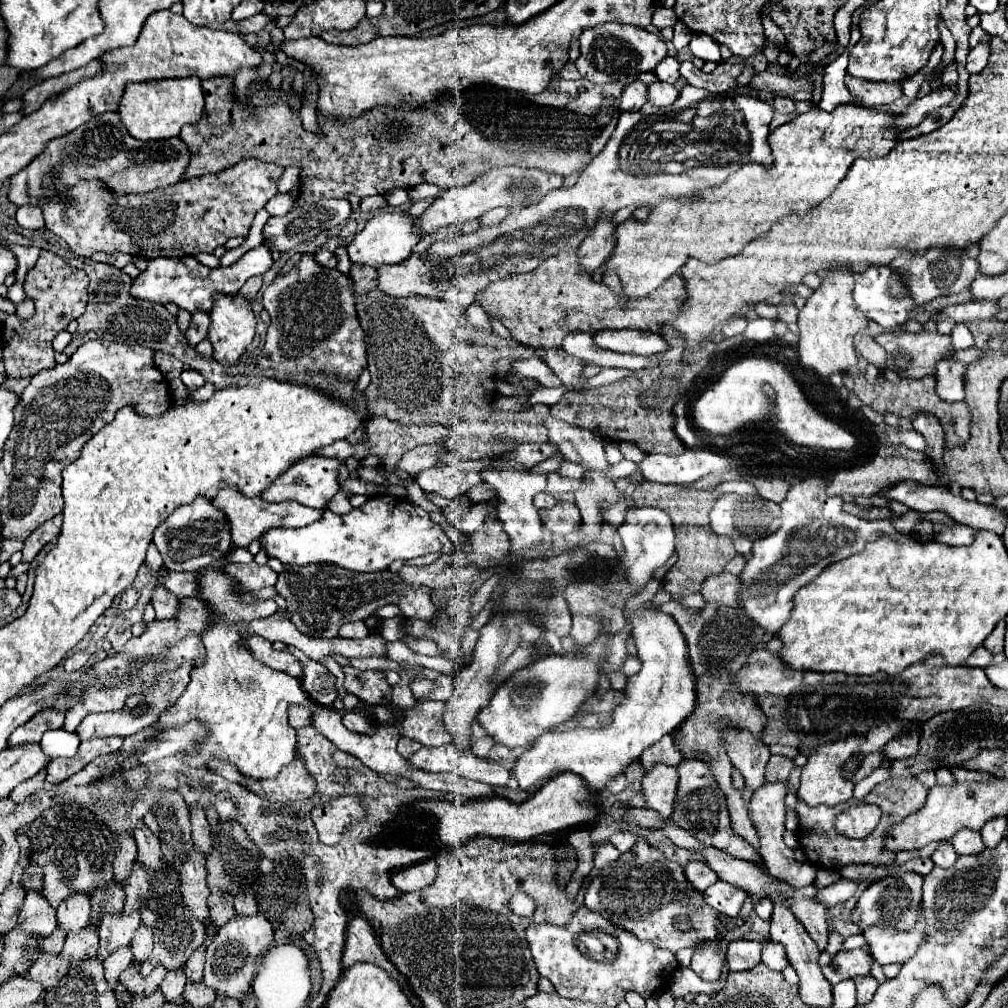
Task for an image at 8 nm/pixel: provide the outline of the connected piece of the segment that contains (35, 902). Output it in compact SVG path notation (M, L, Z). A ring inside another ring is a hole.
M30 891L18 915L18 927L26 933L46 939L56 929L56 911L38 891Z

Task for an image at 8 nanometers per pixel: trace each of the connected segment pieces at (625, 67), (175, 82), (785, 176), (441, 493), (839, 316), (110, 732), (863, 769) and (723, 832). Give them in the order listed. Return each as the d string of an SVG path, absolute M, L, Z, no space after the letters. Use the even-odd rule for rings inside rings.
M604 23L594 29L586 29L580 35L580 51L582 55L576 61L576 69L584 79L590 79L594 83L616 81L618 77L630 81L636 73L654 71L654 67L668 55L666 43L660 39L660 35L654 35L640 27L618 23Z
M160 79L160 81L142 81L128 83L118 105L118 115L128 133L140 141L152 139L170 139L178 137L182 125L196 123L204 111L204 95L200 79Z
M840 105L832 113L812 109L808 113L802 113L794 117L790 123L774 129L768 137L770 149L774 153L774 169L766 171L762 165L748 163L740 167L740 171L732 173L726 183L712 191L704 191L700 199L684 201L682 207L678 201L666 199L662 201L648 217L646 223L640 223L636 219L626 219L620 223L614 231L616 245L612 251L612 257L606 261L602 273L616 273L622 281L624 293L628 297L646 297L650 291L660 287L670 275L680 273L680 267L688 261L688 257L700 259L700 261L720 261L726 255L734 255L742 251L742 247L770 231L774 223L778 223L784 215L806 215L806 211L818 203L822 203L826 197L832 195L836 185L846 177L848 169L852 167L854 159L864 157L884 157L890 153L890 149L896 145L896 135L892 127L888 127L894 121L896 115L880 113L868 107L854 107L854 105Z
M436 465L432 469L422 471L422 475L418 475L418 483L426 495L454 499L454 497L460 497L462 493L466 493L472 485L480 483L480 475L474 471L466 473L452 465ZM420 477L422 477L422 481L420 481ZM430 477L432 477L432 483L426 481Z
M832 269L824 283L806 299L806 305L798 313L798 357L800 363L822 377L830 377L832 373L848 373L856 363L858 355L854 351L852 339L856 333L866 329L868 319L864 315L856 315L856 307L852 301L854 275L850 269Z
M184 663L182 667L178 667L176 671L164 671L160 677L158 677L158 683L152 685L148 691L142 691L142 693L136 693L136 695L130 695L124 709L120 713L96 713L96 715L86 715L84 721L78 725L76 729L76 735L80 737L80 741L86 741L86 739L94 739L94 737L128 737L128 735L134 735L138 733L140 729L148 727L150 723L154 723L160 713L164 709L168 709L180 695L182 691L186 689L186 685L190 683L190 671L192 671L192 665L190 663Z
M892 719L888 723L880 723L876 727L872 727L866 735L850 735L838 743L824 743L816 749L814 755L808 757L806 767L802 769L802 777L800 777L800 787L796 791L796 797L804 803L808 803L810 807L814 805L838 805L844 803L852 797L852 789L854 785L868 777L876 767L880 767L880 763L884 761L882 757L882 747L894 739L898 733L908 729L908 721L898 721Z
M682 759L678 763L678 791L676 791L676 805L670 815L670 821L690 831L704 845L722 849L744 861L754 861L754 863L758 861L758 853L752 847L748 847L742 837L732 833L730 815L726 809L726 797L718 787L714 775L708 771L708 765L700 759Z

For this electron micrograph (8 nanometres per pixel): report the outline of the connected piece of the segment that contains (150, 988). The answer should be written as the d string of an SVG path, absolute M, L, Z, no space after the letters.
M132 963L124 973L122 973L122 977L120 977L120 983L126 987L126 991L130 993L130 995L134 995L134 997L148 997L148 995L152 995L158 987L160 987L160 983L164 981L164 977L166 977L166 969L164 967L156 967L156 969L152 969L152 973L148 975L148 977L142 977L140 975L140 971L138 971L138 965L136 963Z

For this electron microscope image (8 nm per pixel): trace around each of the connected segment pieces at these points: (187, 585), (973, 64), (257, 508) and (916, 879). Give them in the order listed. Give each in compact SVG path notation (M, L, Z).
M164 571L158 575L158 583L166 587L178 601L186 597L198 597L198 571L194 573Z
M980 43L978 47L974 47L968 55L968 61L966 61L966 71L972 75L972 73L978 73L986 67L988 63L988 55L990 55L990 45L988 43Z
M226 487L222 491L218 491L218 495L212 499L214 507L218 507L218 511L222 511L230 523L230 537L232 537L232 545L236 547L248 547L254 539L258 539L262 533L266 533L272 527L294 527L300 529L308 523L314 523L316 519L322 517L322 509L310 509L310 507L302 507L296 501L284 501L284 503L268 503L262 501L260 497L244 497L238 493L236 487Z
M902 873L896 881L878 881L872 883L858 899L854 913L850 913L852 923L856 923L860 929L866 927L898 927L898 931L910 931L914 929L914 923L918 921L918 907L922 901L922 875L918 873Z

